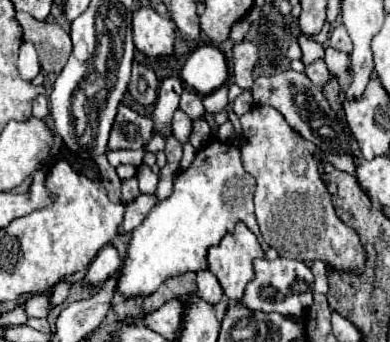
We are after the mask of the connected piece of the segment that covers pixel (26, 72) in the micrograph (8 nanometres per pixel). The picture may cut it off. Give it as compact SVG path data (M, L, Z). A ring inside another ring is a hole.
M25 41L25 43L21 45L21 49L19 49L17 67L19 67L21 77L27 79L27 81L31 81L31 79L41 71L39 61L37 61L37 53L35 53L35 47L33 47L29 41Z

